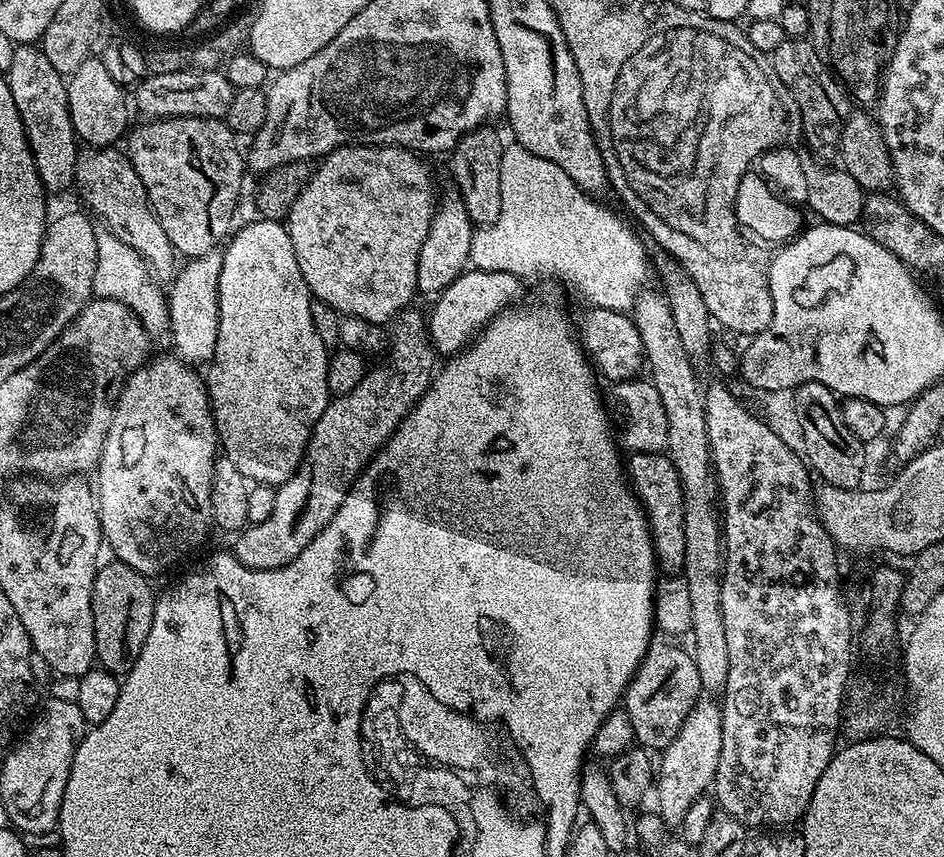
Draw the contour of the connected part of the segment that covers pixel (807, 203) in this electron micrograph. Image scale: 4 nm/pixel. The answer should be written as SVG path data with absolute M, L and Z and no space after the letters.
M806 150L801 152L796 158L798 166L794 167L789 174L786 167L779 166L776 162L764 160L758 166L761 175L778 188L780 186L779 191L791 203L803 206L805 209L807 209L806 207L810 208L823 223L844 227L855 225L863 217L866 199L864 189L858 186L858 182L850 177L850 174L843 168L822 166L823 163L812 156L810 152Z

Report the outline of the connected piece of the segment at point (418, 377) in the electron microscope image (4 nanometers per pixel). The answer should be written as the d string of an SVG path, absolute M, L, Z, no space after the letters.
M405 310L391 321L386 355L383 357L385 360L377 368L369 367L365 371L362 382L358 382L358 386L354 386L354 390L350 390L350 394L332 396L329 399L326 410L322 410L322 418L318 418L318 422L310 434L298 470L286 483L276 488L274 510L270 514L270 518L266 518L266 522L248 524L235 537L237 540L234 555L238 558L238 562L242 562L242 566L254 570L274 570L294 562L294 558L298 558L298 554L302 554L302 550L306 550L306 546L310 546L310 542L314 542L318 533L328 525L330 518L334 518L334 514L338 510L338 506L342 506L350 486L360 477L360 471L387 444L396 427L404 421L416 401L430 387L438 368L438 360L436 364L438 353L433 348L432 340L428 336L428 321L425 313L412 311Z

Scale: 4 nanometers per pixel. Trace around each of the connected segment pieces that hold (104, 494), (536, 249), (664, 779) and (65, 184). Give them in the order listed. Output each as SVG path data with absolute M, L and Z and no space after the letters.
M176 354L170 356L156 356L140 365L135 372L129 375L120 390L120 396L116 399L116 409L112 411L110 430L106 434L106 442L102 446L100 463L96 465L94 473L94 495L98 501L100 513L100 530L103 539L112 547L112 552L119 563L138 570L144 576L155 578L159 572L172 568L183 556L188 556L208 536L208 528L213 527L212 511L210 510L210 494L212 493L212 471L216 469L218 459L218 437L216 434L216 423L212 417L212 410L208 402L208 390L206 380L200 376L191 363L180 358Z
M515 142L509 143L502 154L502 214L498 222L480 226L473 231L470 242L470 264L472 268L487 272L509 272L521 278L527 276L553 276L569 284L580 296L588 299L589 305L628 312L641 295L644 283L650 274L650 252L644 244L624 225L620 216L608 208L595 204L593 197L572 181L570 174L538 154L530 154Z
M702 698L696 703L694 710L690 710L682 730L678 730L678 738L674 738L674 742L670 742L670 746L663 749L661 756L664 757L658 760L658 779L654 784L654 797L656 796L656 804L660 807L656 807L658 815L669 829L676 830L681 827L690 806L711 789L716 777L718 754L722 751L722 718L720 717L720 704L712 700L715 699Z
M18 44L14 59L6 70L10 94L14 94L14 106L22 118L30 150L34 154L34 166L45 193L64 192L73 187L76 178L78 141L70 122L70 102L65 77L61 76L43 48L36 44Z

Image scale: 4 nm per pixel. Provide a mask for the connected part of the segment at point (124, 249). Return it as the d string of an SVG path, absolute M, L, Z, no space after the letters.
M107 230L101 231L96 237L96 277L93 293L102 300L117 300L125 304L142 322L149 334L169 331L168 301L166 292L152 275L151 268L126 242L114 238Z

